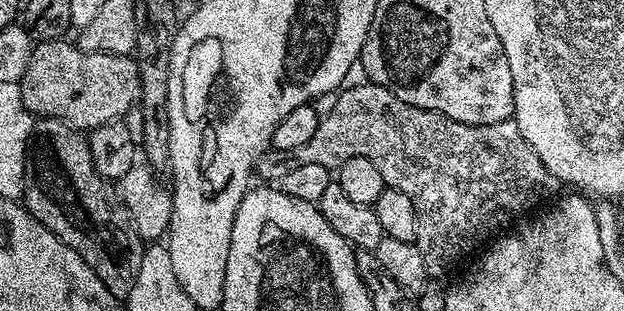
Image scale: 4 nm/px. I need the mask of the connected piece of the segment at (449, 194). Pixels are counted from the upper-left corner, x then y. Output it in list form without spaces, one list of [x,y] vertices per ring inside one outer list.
[[[372,82],[356,84],[353,88],[345,88],[338,95],[335,106],[331,106],[331,110],[322,115],[321,121],[319,122],[319,130],[315,130],[315,134],[310,140],[303,146],[298,146],[296,150],[283,150],[282,152],[270,150],[264,152],[259,158],[255,172],[258,177],[262,176],[265,179],[262,181],[279,182],[288,172],[295,170],[295,166],[299,166],[300,164],[315,162],[318,166],[336,170],[340,168],[343,162],[347,162],[347,158],[367,158],[370,162],[375,162],[375,166],[379,169],[379,174],[383,174],[385,186],[387,188],[394,188],[395,190],[403,190],[403,194],[407,194],[407,198],[411,198],[411,206],[415,206],[415,218],[419,222],[419,230],[417,231],[415,243],[419,254],[423,254],[423,266],[427,266],[427,274],[430,278],[441,278],[437,276],[447,275],[464,256],[471,255],[477,247],[480,249],[486,242],[492,241],[502,231],[500,228],[504,224],[510,223],[509,225],[512,225],[518,218],[524,217],[526,213],[533,210],[528,210],[528,208],[535,207],[555,187],[552,174],[547,170],[547,166],[543,166],[539,154],[535,154],[533,147],[523,138],[516,119],[495,122],[491,126],[467,126],[463,122],[455,122],[455,118],[447,118],[438,112],[423,110],[419,106],[411,106],[407,102],[395,98],[395,94],[391,94],[391,90],[387,90],[383,86]]]

